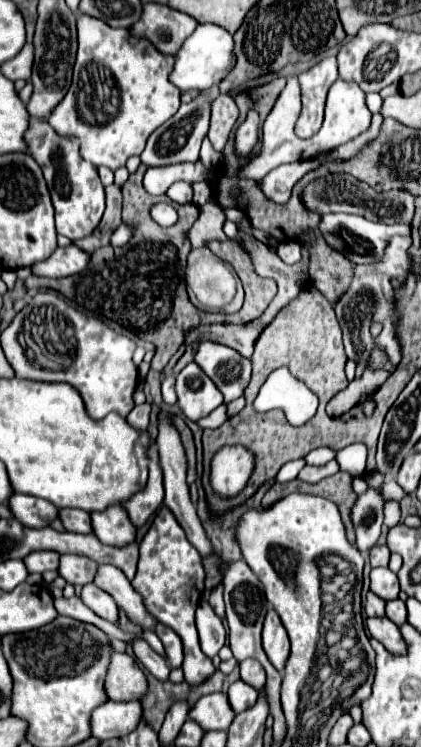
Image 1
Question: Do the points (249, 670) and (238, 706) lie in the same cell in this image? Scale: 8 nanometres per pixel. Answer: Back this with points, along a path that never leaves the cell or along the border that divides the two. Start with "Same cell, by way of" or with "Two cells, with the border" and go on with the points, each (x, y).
Two cells, with the border (240, 680), (245, 681), (246, 683), (248, 683), (248, 685), (251, 685), (252, 687), (254, 687), (254, 689), (257, 689), (259, 692)

